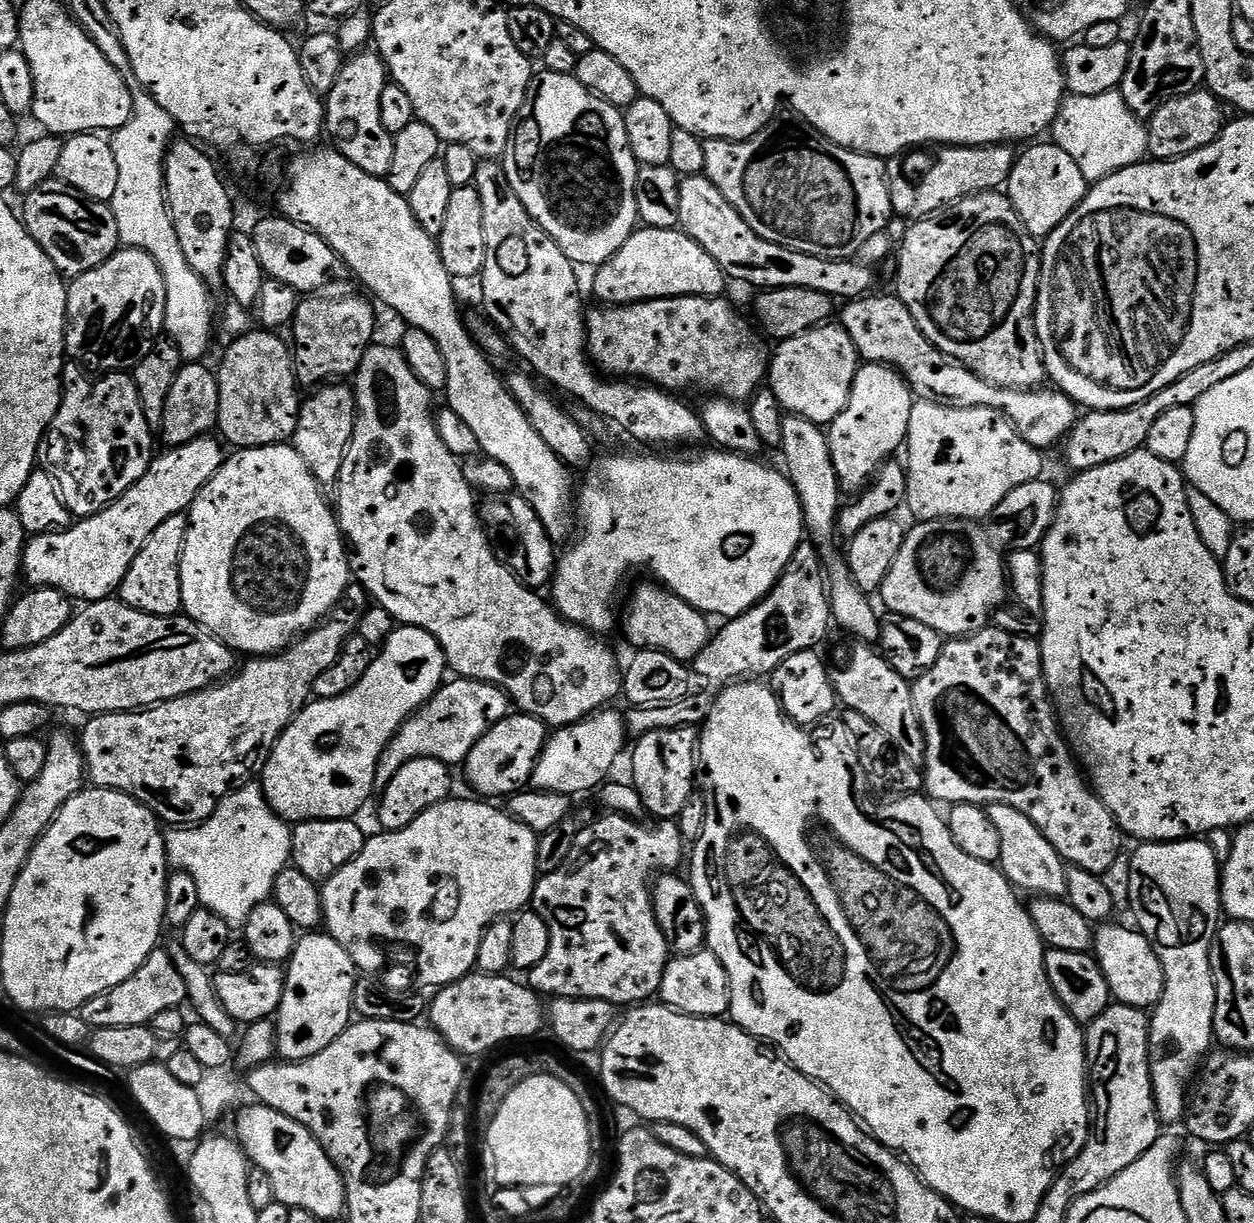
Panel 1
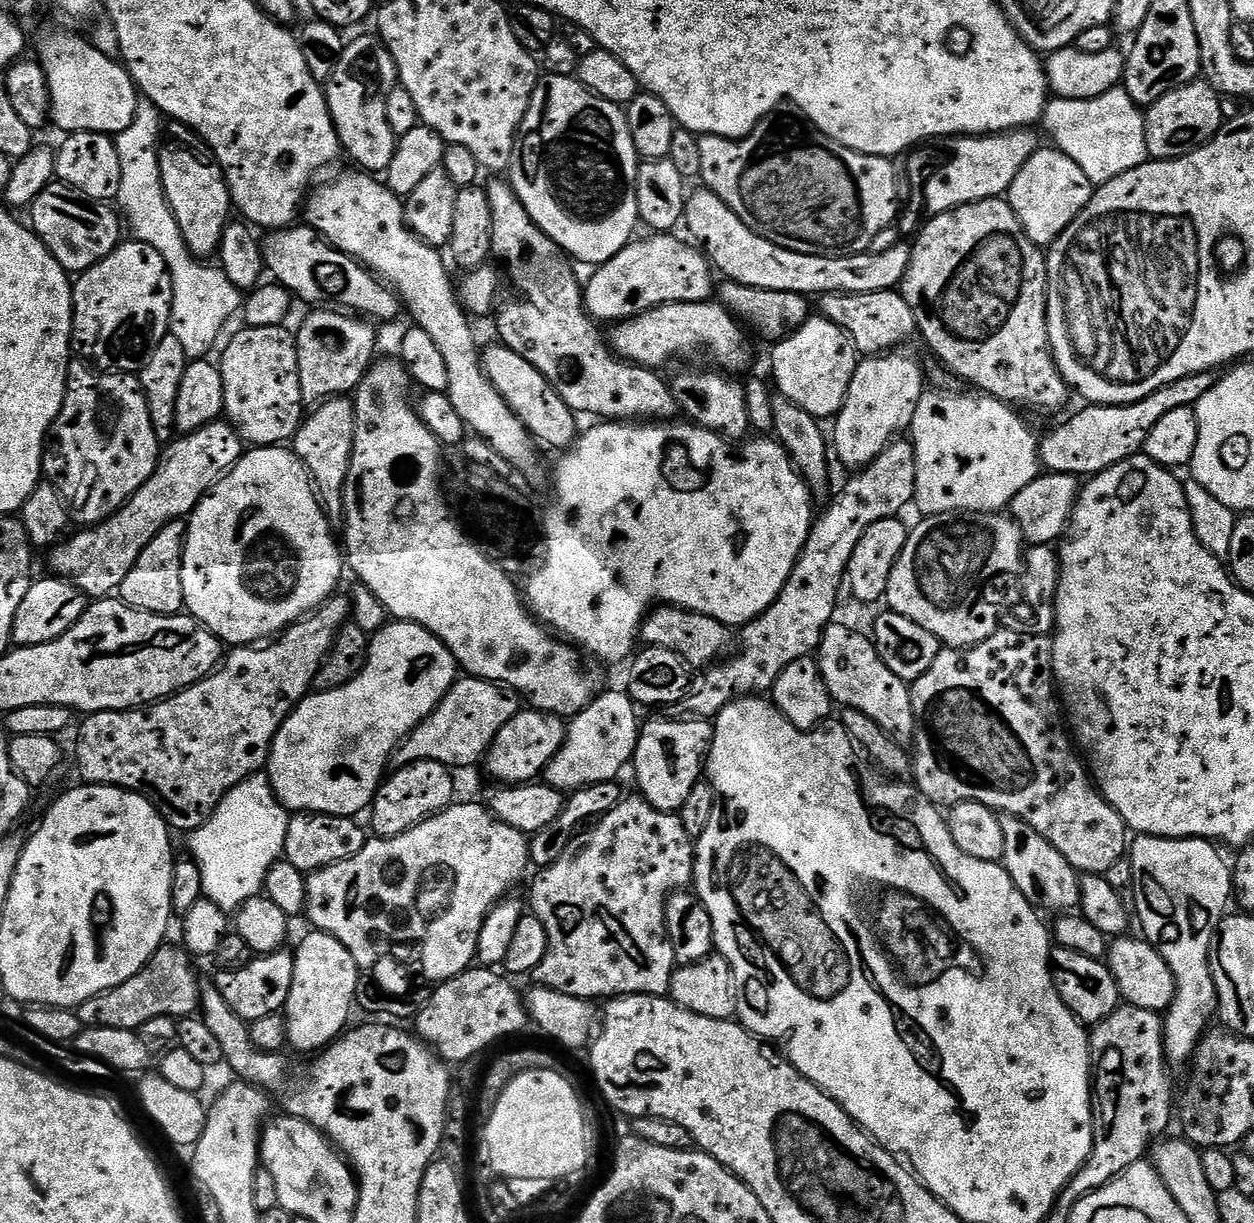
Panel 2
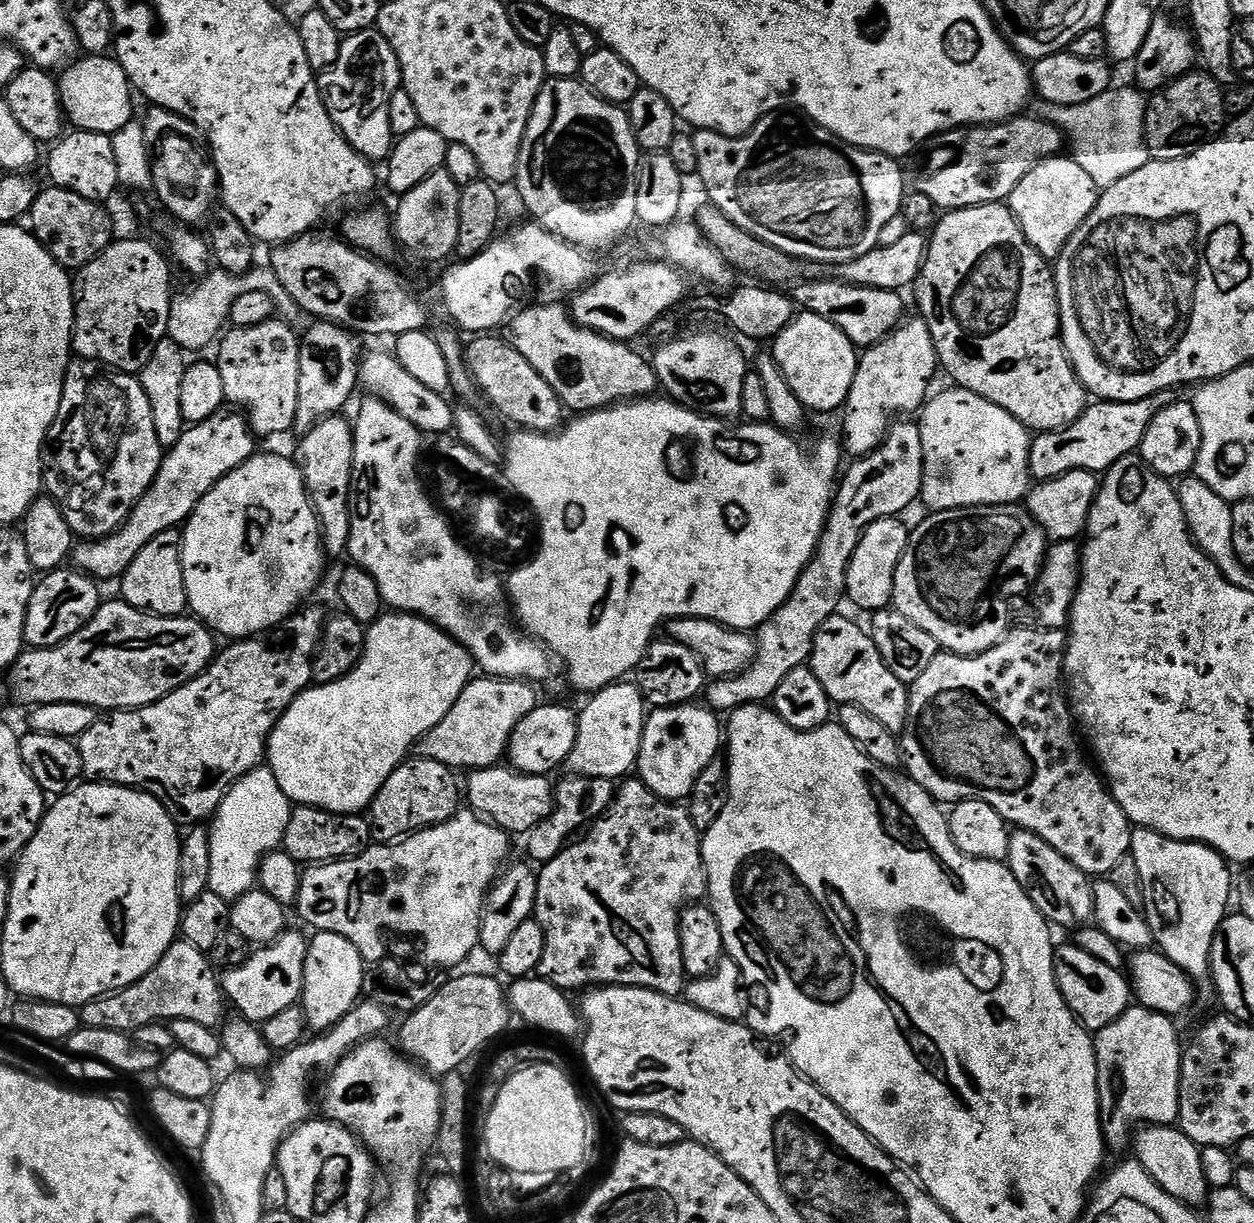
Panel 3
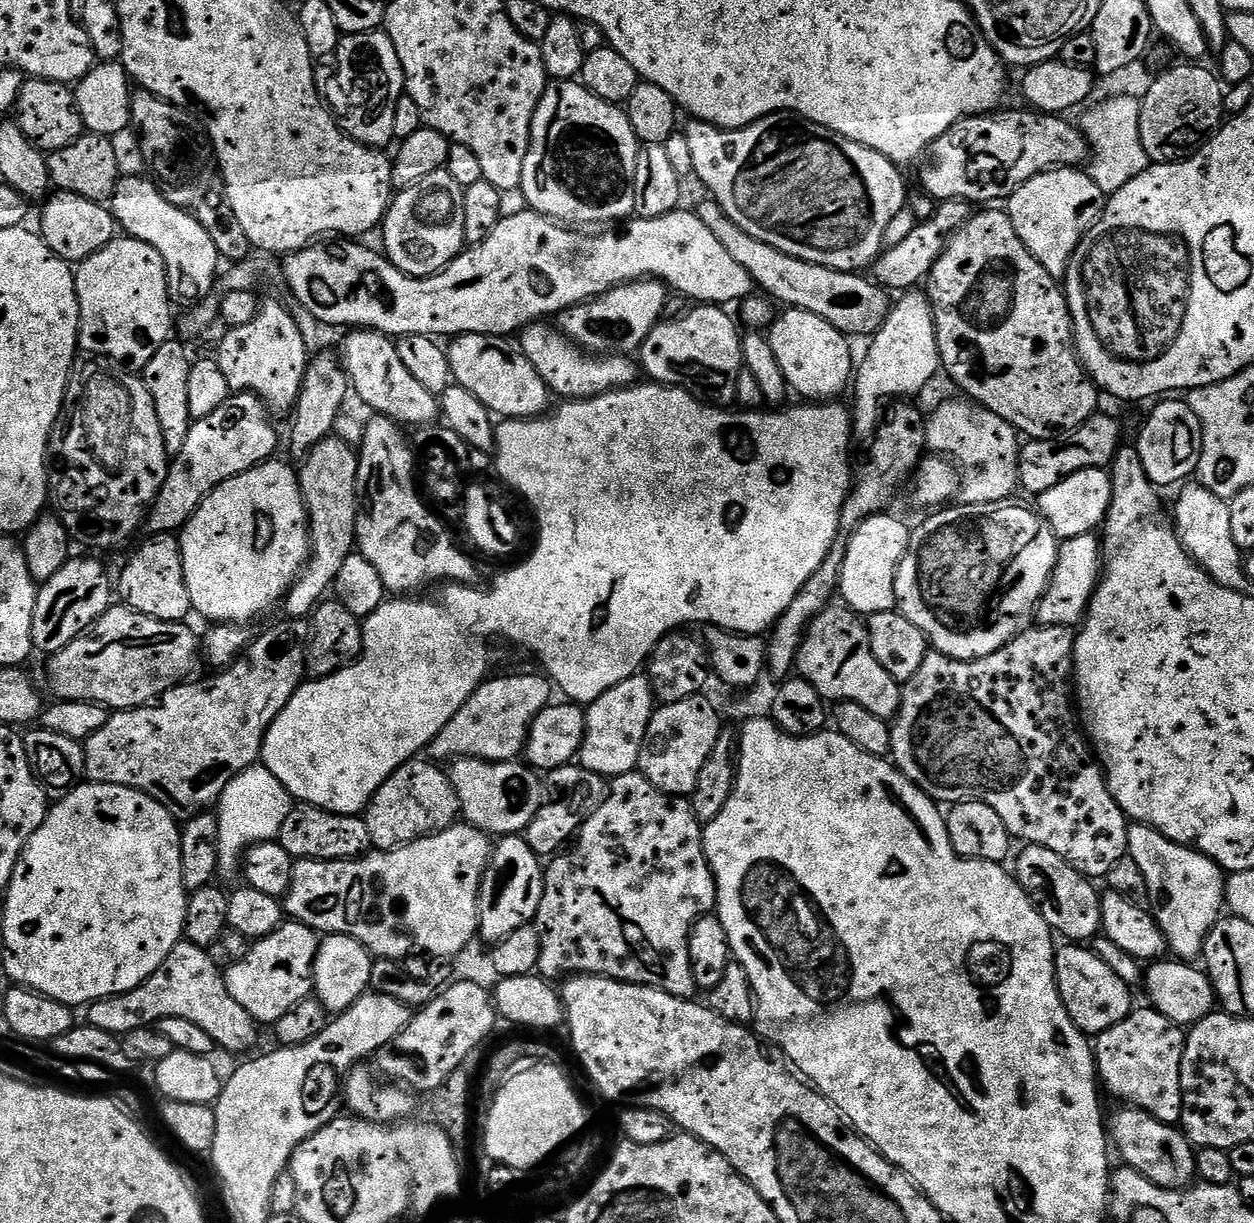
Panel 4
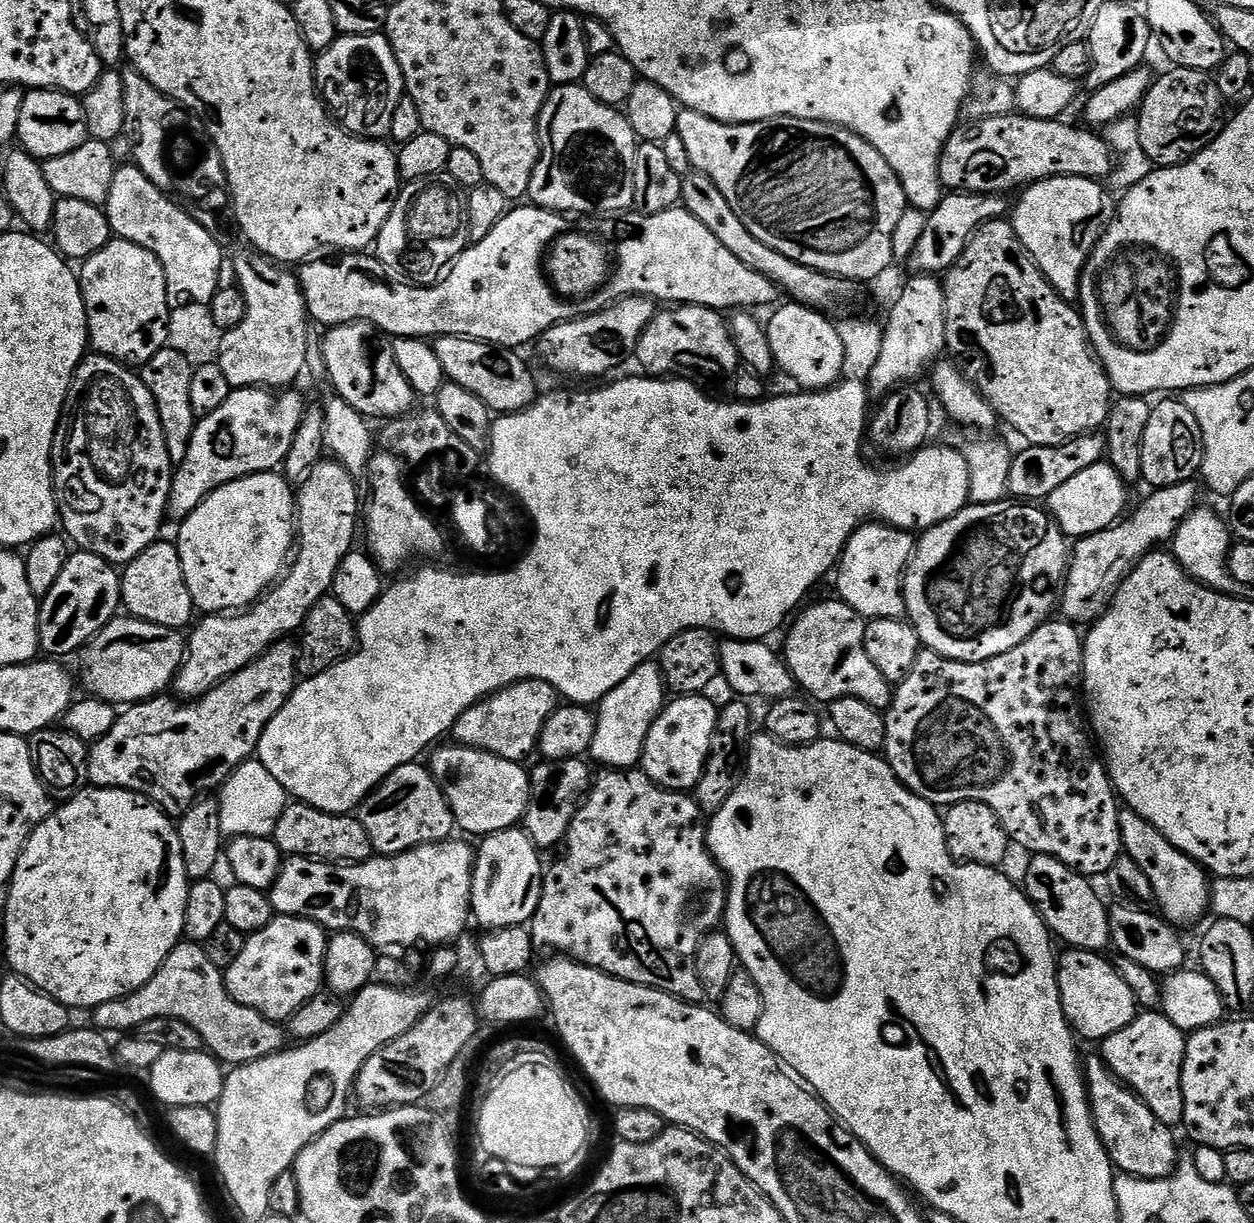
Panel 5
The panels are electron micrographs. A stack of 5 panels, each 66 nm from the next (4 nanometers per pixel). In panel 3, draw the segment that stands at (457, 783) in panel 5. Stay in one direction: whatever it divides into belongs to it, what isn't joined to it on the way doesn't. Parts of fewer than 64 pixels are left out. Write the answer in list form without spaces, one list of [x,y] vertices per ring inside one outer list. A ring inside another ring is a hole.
[[[508,766],[478,768],[467,773],[466,804],[477,816],[509,834],[527,834],[552,813],[554,784],[547,776],[521,776]]]

